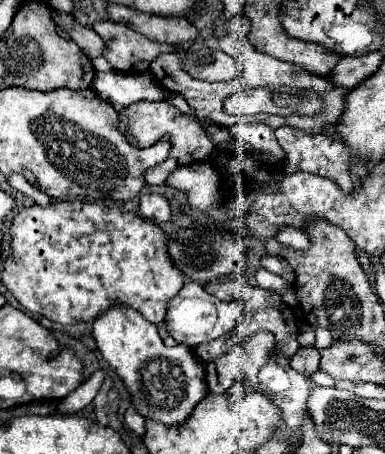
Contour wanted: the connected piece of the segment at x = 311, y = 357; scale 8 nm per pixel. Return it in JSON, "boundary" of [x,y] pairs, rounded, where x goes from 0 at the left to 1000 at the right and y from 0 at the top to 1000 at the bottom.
{"boundary":[[[777,767],[777,775],[756,789],[756,811],[787,819],[792,828],[808,828],[829,813],[831,789],[823,767]]]}

